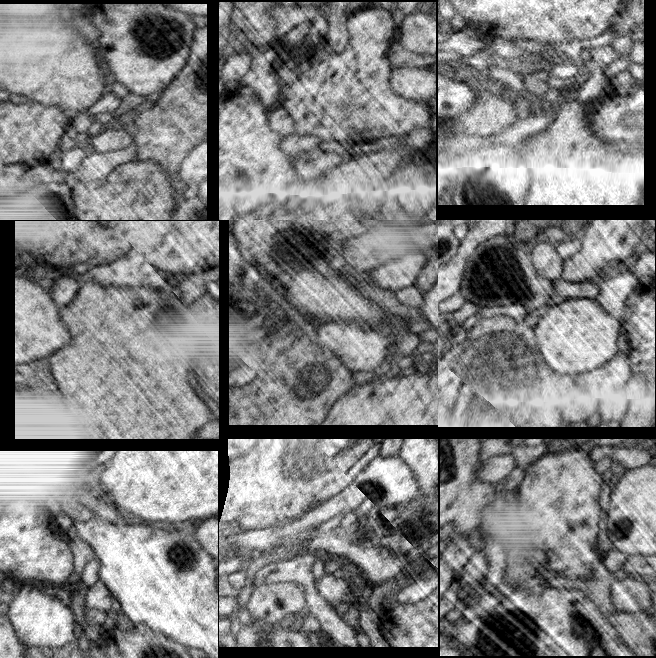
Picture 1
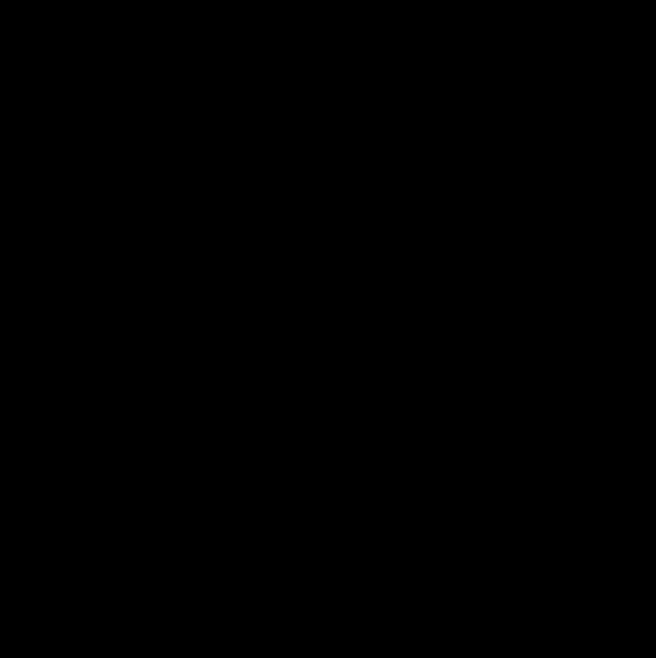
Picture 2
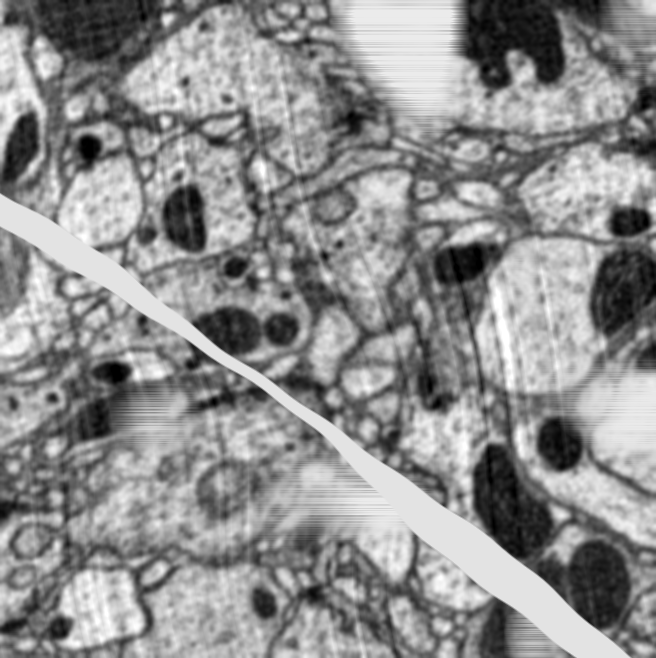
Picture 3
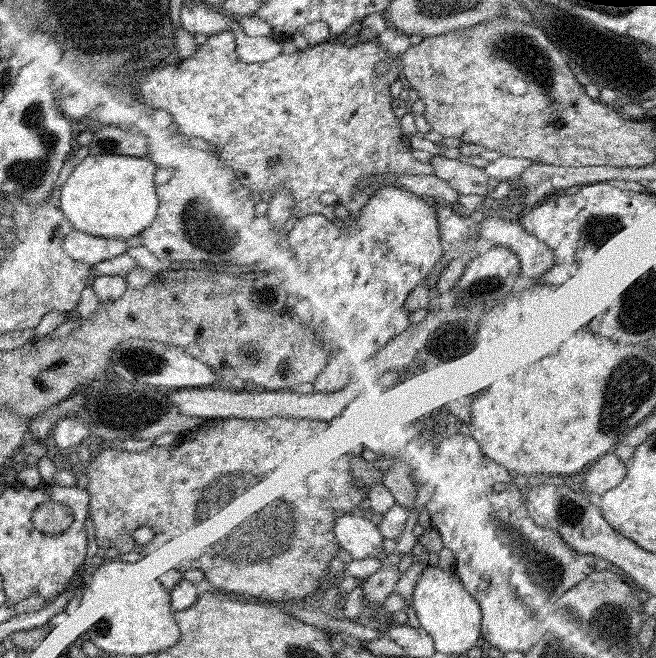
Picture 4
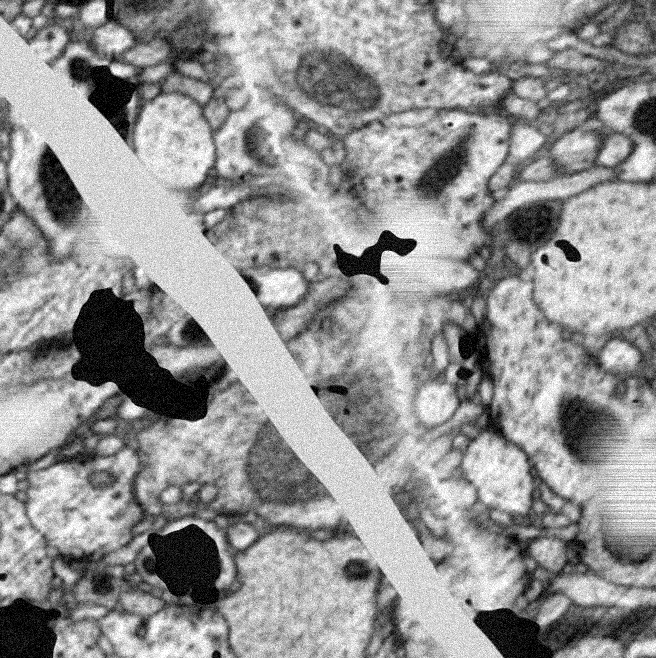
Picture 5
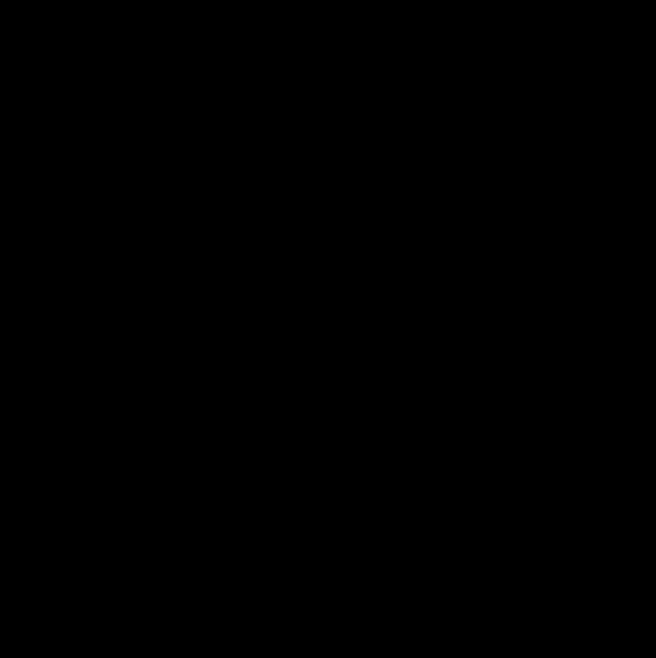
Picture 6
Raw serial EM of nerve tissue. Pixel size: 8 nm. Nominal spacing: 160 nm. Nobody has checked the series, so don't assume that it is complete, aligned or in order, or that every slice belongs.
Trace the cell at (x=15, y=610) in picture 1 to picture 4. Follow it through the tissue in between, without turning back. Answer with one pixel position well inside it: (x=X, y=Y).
(x=444, y=608)

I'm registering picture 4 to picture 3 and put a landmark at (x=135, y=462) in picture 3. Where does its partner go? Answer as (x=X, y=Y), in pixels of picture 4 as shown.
(x=144, y=464)

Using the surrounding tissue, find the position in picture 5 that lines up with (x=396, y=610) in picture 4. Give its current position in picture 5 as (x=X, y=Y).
(x=444, y=465)

